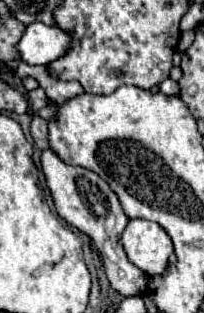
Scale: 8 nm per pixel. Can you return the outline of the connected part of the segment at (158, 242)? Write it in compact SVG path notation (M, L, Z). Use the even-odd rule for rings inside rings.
M143 218L129 220L121 234L121 244L127 258L149 276L165 272L167 258L173 252L173 242L165 230L157 222Z

